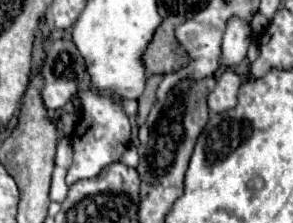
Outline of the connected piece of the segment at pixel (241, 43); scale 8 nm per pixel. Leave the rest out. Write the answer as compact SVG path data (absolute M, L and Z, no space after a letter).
M232 17L226 25L226 33L222 39L222 63L226 67L238 65L246 57L246 49L252 41L250 21Z

